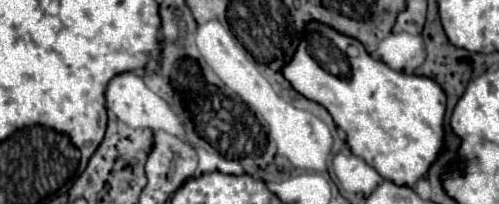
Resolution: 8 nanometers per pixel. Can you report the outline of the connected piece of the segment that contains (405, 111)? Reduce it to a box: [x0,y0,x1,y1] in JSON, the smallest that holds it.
[281,21,445,187]

